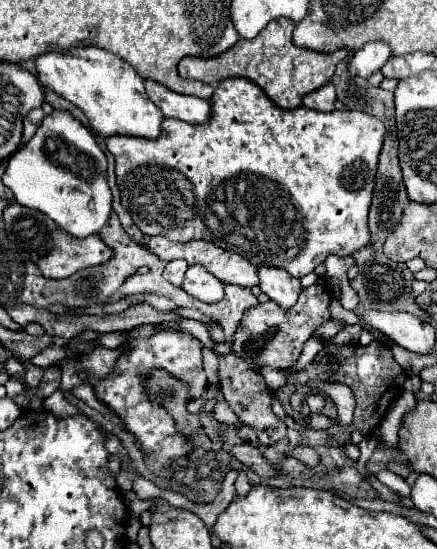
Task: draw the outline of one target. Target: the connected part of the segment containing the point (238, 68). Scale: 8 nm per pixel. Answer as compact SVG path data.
M274 19L268 23L254 39L240 39L234 47L224 51L222 55L216 57L184 57L178 63L178 73L180 77L188 79L198 79L208 85L216 85L222 79L228 77L244 77L256 83L270 101L274 101L276 107L280 109L296 109L300 107L300 101L304 95L320 89L326 85L332 75L336 65L348 57L348 49L338 49L334 53L316 53L310 49L294 47L292 43L292 31L294 31L294 21L290 19Z

